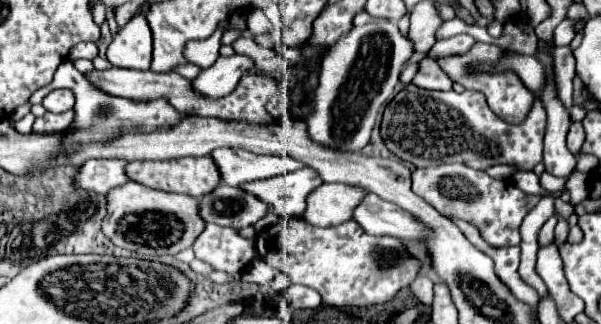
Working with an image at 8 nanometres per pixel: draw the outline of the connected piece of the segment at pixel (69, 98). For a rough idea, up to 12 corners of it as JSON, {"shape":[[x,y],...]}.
{"shape":[[52,90],[42,106],[48,112],[66,112],[74,106],[70,90]]}

